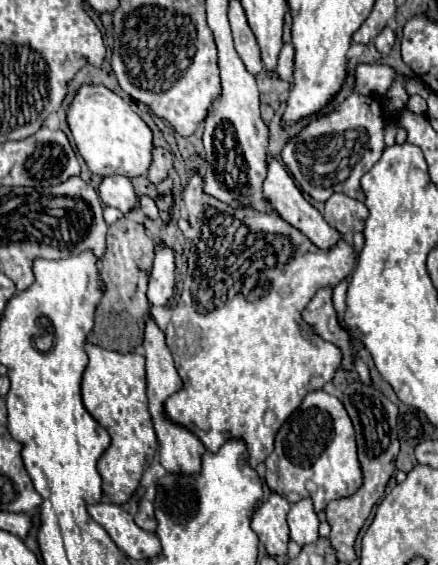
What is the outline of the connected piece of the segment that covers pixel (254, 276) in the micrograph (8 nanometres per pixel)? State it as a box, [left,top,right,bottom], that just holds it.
[166,170,356,468]

